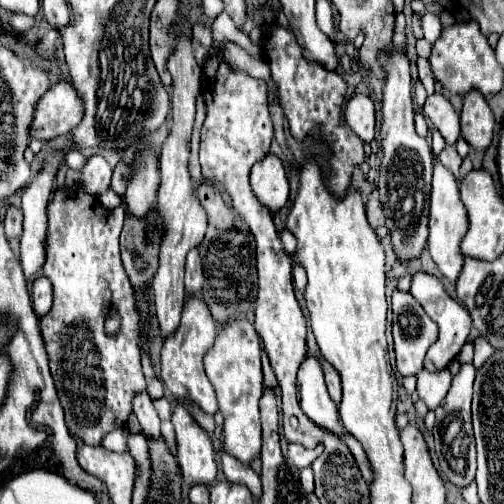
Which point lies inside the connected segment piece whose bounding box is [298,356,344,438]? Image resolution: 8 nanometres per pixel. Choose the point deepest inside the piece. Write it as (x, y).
(314, 400)

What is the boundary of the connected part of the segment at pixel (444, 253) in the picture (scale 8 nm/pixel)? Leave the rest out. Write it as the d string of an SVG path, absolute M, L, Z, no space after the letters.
M434 160L432 170L432 192L430 192L430 238L428 238L428 250L440 272L450 280L456 282L464 256L460 252L460 236L466 232L466 212L458 198L458 182L454 174L440 162Z

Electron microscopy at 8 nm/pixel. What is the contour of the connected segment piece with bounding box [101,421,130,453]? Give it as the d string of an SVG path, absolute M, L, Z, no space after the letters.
M125 421L117 430L104 436L101 445L114 452L125 452L127 451L126 442L129 435L128 422Z

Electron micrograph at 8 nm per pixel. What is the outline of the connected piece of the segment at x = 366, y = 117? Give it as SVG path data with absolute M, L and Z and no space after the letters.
M354 94L346 104L346 122L350 128L364 140L374 140L374 124L376 124L376 108L374 102L364 94Z

